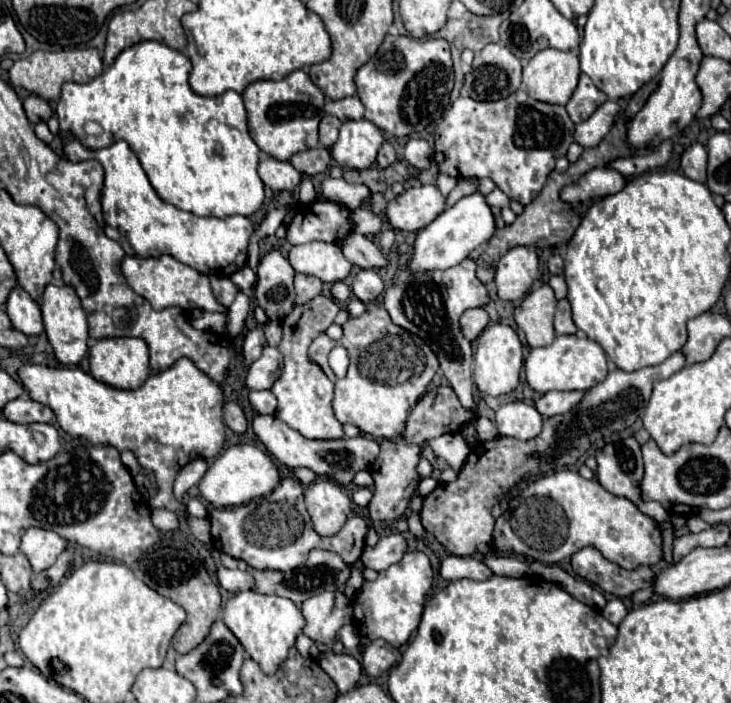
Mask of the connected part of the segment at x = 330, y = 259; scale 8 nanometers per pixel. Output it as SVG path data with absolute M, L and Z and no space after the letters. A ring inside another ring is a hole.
M326 241L294 245L288 251L288 261L296 273L314 275L324 283L344 281L352 269L352 263L342 255L342 249L336 243Z

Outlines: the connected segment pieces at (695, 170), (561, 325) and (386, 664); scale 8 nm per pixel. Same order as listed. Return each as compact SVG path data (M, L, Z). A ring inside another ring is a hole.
M694 143L682 153L682 171L686 177L704 183L706 181L706 165L708 165L708 155L704 145Z
M568 299L558 301L558 309L556 309L556 315L554 315L554 329L556 329L558 335L570 335L570 333L578 331L576 323L572 319L572 309L570 309Z
M378 639L378 641L370 643L368 649L364 649L362 667L370 677L378 677L396 663L396 655L398 655L398 651L390 643Z

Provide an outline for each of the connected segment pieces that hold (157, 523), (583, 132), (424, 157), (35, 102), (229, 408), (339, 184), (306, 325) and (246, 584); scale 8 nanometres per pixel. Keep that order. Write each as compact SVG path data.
M152 509L152 523L160 531L174 531L178 527L178 517L168 509Z
M606 101L590 119L576 125L574 141L582 147L598 147L598 143L604 139L604 135L610 131L620 107L614 101Z
M410 139L404 147L404 159L418 171L428 169L432 165L432 157L434 157L434 149L424 139Z
M30 95L24 99L24 111L26 111L26 117L30 123L48 121L52 117L52 109L50 109L48 101L38 95Z
M228 401L228 403L224 405L224 421L226 421L226 425L228 425L234 433L238 433L238 435L246 433L246 429L248 429L248 421L246 421L246 417L244 417L244 411L242 411L234 401Z
M326 177L320 183L320 195L328 201L334 203L342 203L344 207L350 207L352 211L358 209L362 205L362 201L370 195L370 189L366 185L358 185L358 183L348 183L344 179L334 179L334 177Z
M318 295L306 305L296 305L290 317L282 321L284 337L278 349L284 355L284 369L282 369L282 377L274 383L274 395L278 399L276 417L284 421L288 427L292 427L294 431L302 433L306 439L342 439L344 437L342 423L336 419L332 411L334 383L320 371L316 363L308 359L310 343L334 323L336 313L338 313L338 305L334 303L334 299L326 295Z
M212 551L212 557L218 565L218 581L220 585L230 591L230 593L238 593L238 591L248 591L248 589L254 589L256 587L256 581L254 581L254 575L252 571L230 571L226 567L220 565L220 553L218 551Z

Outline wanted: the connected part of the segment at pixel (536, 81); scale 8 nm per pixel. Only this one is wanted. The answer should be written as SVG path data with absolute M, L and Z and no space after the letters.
M544 49L526 63L522 83L532 99L566 105L578 85L578 77L578 53Z

